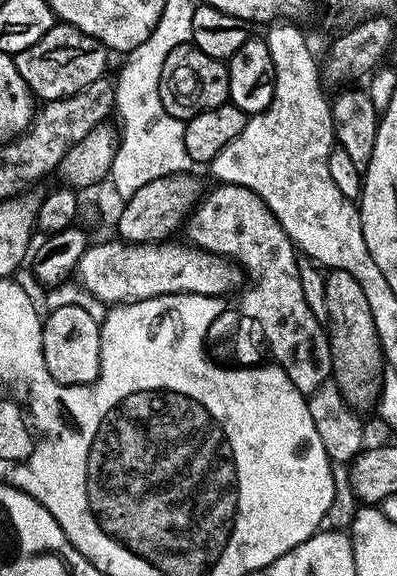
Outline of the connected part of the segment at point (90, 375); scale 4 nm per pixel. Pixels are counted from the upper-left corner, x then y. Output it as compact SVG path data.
M54 305L43 320L43 367L59 384L85 386L99 376L101 366L100 323L75 305Z

